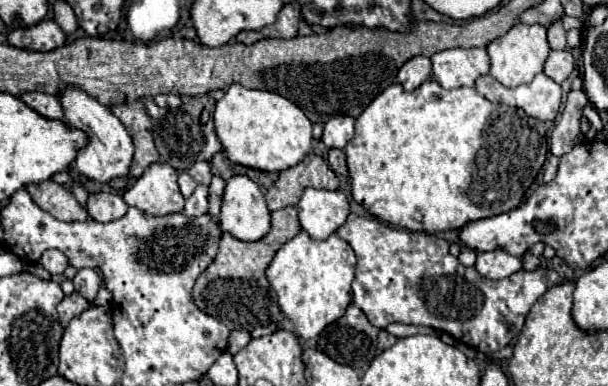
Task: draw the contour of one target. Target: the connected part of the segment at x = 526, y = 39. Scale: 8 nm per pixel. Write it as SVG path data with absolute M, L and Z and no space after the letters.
M515 24L505 36L493 40L489 46L487 46L487 54L491 58L491 76L501 82L503 86L519 86L519 84L527 84L531 82L531 78L535 74L539 74L543 70L543 64L549 56L551 48L547 44L547 30L545 26L539 26L539 24L533 24L533 26L527 26L527 24Z

